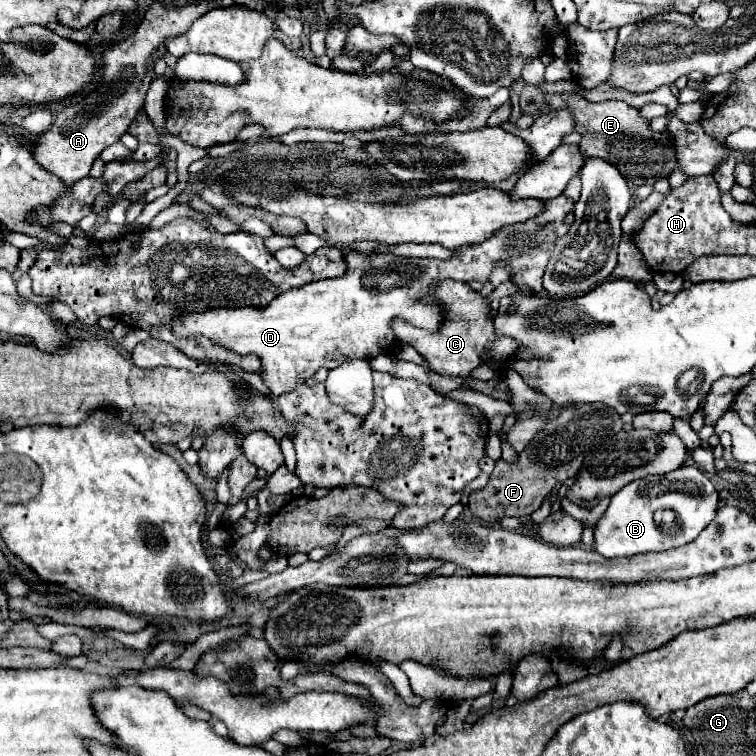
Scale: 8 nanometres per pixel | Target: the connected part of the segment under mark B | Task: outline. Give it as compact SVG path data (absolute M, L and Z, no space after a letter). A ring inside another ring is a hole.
M685 464L667 474L633 480L611 498L609 508L597 522L595 550L605 558L623 558L685 546L715 518L717 500L713 482L697 466Z

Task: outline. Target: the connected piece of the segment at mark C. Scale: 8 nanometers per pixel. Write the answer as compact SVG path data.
M455 280L439 282L433 290L433 296L439 304L445 304L443 308L445 320L441 322L439 330L435 332L421 330L401 318L395 318L391 322L395 338L411 344L423 356L423 360L427 360L431 370L449 376L467 376L473 368L477 368L483 362L481 358L483 358L485 344L497 338L493 332L493 316L487 314L487 300L479 296L469 284L455 282Z

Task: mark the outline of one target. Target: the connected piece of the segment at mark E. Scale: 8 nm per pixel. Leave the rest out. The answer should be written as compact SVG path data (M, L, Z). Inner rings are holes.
M547 94L545 104L549 108L547 114L557 112L561 108L569 108L573 120L575 120L575 132L579 132L585 142L585 158L601 156L603 160L615 164L619 172L633 184L655 184L659 178L667 178L677 168L675 150L671 148L671 142L665 134L655 134L649 128L649 122L639 116L637 108L631 108L625 102L619 100L605 100L605 102L587 102L579 94Z

